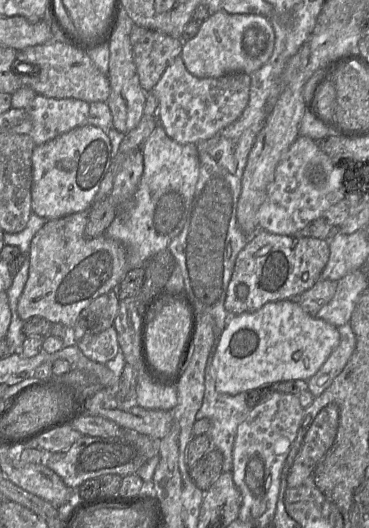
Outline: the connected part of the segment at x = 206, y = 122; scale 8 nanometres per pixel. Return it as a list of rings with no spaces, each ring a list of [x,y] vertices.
[[[179,55],[152,90],[158,100],[158,121],[173,141],[196,145],[212,138],[241,116],[249,101],[250,82],[250,74],[245,73],[218,78],[196,77],[186,69]]]

